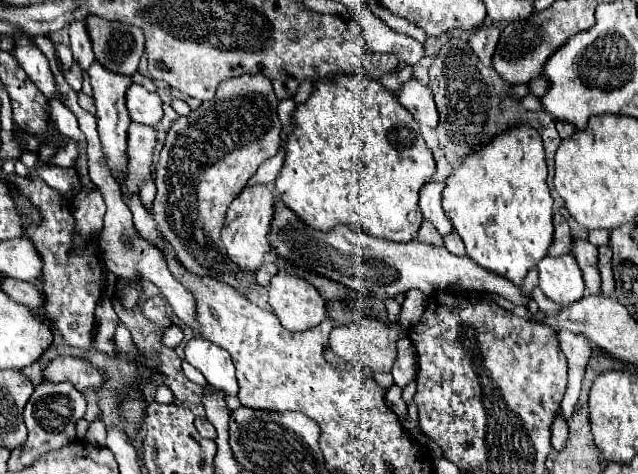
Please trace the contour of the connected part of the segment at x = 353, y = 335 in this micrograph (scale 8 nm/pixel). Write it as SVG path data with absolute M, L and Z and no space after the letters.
M364 318L348 326L338 326L330 332L330 348L338 356L342 356L350 364L364 364L372 372L390 372L396 360L396 340L400 338L402 330L396 326L386 326L380 320Z

